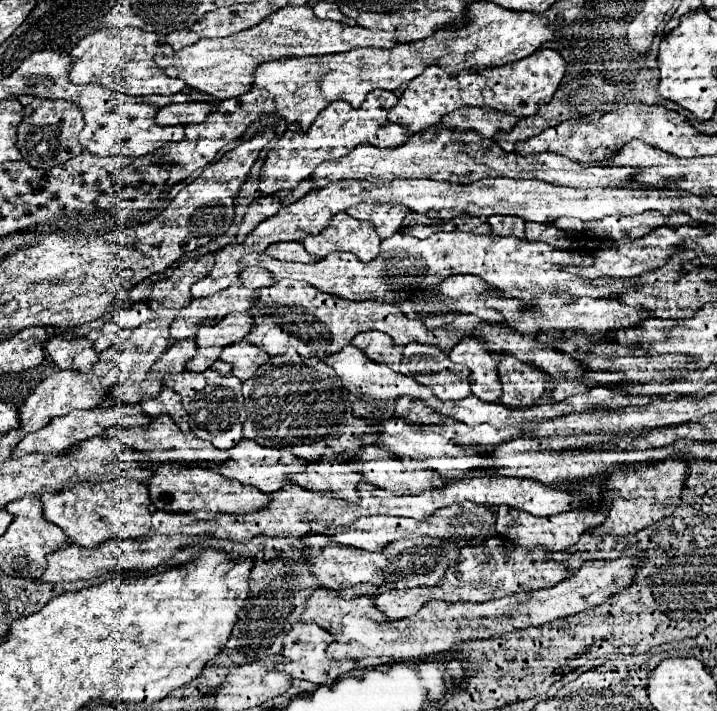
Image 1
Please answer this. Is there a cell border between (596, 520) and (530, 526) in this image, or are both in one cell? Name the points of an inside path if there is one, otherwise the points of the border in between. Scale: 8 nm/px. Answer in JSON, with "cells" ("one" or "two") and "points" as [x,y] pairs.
{"cells":"one","points":[[581,515],[574,527]]}

